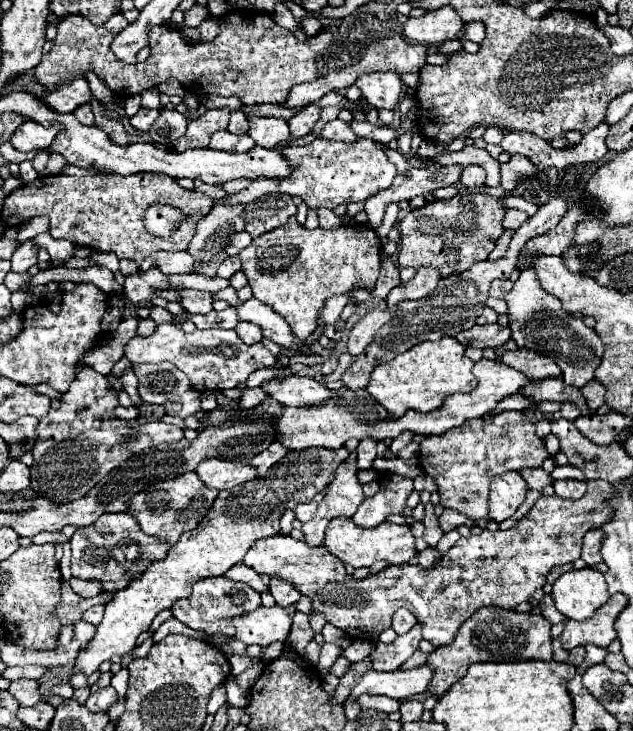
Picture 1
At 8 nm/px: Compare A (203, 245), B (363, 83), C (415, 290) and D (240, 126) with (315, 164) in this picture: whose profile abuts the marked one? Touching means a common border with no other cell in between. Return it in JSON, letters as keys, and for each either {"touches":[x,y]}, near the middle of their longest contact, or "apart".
{"A":{"touches":[228,204]},"B":"apart","C":"apart","D":"apart"}

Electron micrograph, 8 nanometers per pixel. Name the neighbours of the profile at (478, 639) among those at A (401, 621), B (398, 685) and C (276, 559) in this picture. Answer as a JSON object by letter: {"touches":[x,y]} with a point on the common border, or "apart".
{"A":"apart","B":{"touches":[431,676]},"C":{"touches":[470,616]}}

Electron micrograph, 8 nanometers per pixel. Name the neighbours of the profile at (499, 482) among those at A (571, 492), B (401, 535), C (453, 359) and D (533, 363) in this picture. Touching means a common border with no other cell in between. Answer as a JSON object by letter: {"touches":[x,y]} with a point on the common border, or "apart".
{"A":"apart","B":"apart","C":"apart","D":"apart"}

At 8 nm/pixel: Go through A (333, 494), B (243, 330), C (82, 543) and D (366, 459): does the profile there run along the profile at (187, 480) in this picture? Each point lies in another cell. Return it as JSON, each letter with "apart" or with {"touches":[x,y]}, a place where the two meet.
{"A":"apart","B":"apart","C":{"touches":[145,531]},"D":"apart"}

